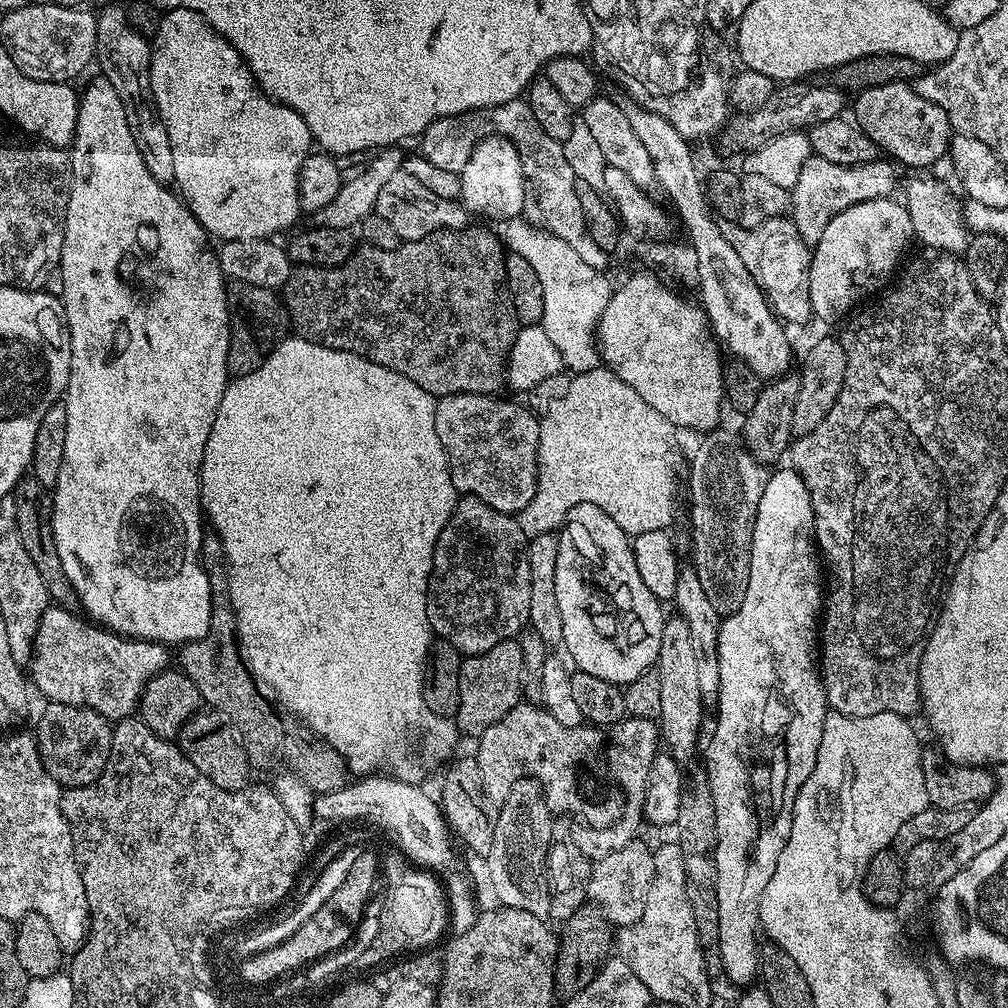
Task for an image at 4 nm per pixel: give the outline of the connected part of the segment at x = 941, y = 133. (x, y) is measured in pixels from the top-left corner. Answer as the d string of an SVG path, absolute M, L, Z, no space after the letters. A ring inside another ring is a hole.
M890 82L886 86L874 86L874 90L866 90L855 97L856 116L855 123L875 142L877 149L881 153L887 154L897 165L905 164L912 170L924 170L927 164L932 164L935 160L945 159L950 148L950 141L954 135L952 124L946 118L946 114L934 102L922 98L911 83Z

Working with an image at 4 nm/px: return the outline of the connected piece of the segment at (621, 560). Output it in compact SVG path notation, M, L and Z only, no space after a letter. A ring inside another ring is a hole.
M593 504L574 506L558 532L557 570L555 589L562 616L563 647L572 655L571 663L579 671L594 674L594 678L611 684L626 686L643 672L649 671L658 660L658 646L662 646L662 626L666 619L662 601L650 592L635 565L633 541L623 532L610 514Z

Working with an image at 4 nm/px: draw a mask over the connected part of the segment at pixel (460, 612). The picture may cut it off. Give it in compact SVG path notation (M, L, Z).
M461 495L457 499L456 509L450 514L450 518L434 546L432 573L428 579L428 593L426 594L428 621L433 633L439 639L450 642L450 646L454 646L464 656L473 656L474 654L482 654L486 650L491 650L494 646L498 646L498 642L506 642L519 637L525 631L526 625L529 623L528 615L530 614L530 565L527 561L529 541L529 537L525 536L520 521L515 515L494 510L489 504L482 502L476 496Z

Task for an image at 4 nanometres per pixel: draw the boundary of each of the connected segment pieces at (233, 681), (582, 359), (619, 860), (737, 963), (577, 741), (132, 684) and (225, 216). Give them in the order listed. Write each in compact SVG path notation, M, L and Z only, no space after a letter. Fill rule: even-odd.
M215 530L205 531L200 543L200 554L204 572L212 585L212 625L206 636L200 640L191 640L179 649L179 671L187 674L190 682L198 686L201 701L209 709L221 712L230 721L244 744L248 763L253 769L276 770L281 766L291 769L315 794L342 790L350 780L348 761L321 736L317 736L307 724L291 714L281 714L277 705L265 695L244 665L236 638L236 613L232 610L232 599L228 593L230 569L224 558L220 536Z
M527 219L507 221L503 228L502 240L507 251L526 258L526 262L534 266L538 282L542 282L544 309L539 327L543 328L546 338L558 346L560 356L564 359L564 368L578 373L601 367L602 357L594 333L602 318L602 310L606 310L614 291L613 285L608 285L605 273L594 266L586 266L586 262L582 262L578 253L566 246L562 238L537 228Z
M638 843L625 844L609 856L597 859L592 877L588 879L588 900L600 908L608 923L617 929L629 928L642 918L642 910L646 910L646 894L654 878L653 849Z
M777 467L771 473L766 482L766 490L762 490L762 502L758 502L758 514L754 522L754 534L752 535L752 549L750 550L750 578L746 582L746 594L742 598L742 606L736 612L727 613L720 621L720 633L718 634L718 674L720 675L720 692L716 696L716 704L714 706L717 716L716 729L712 732L712 741L708 744L708 765L706 771L708 774L708 785L712 791L714 798L714 814L716 815L716 889L718 890L718 938L720 939L720 949L722 950L722 966L726 970L726 974L738 986L748 986L753 983L752 979L757 979L758 976L758 939L756 940L756 932L758 936L758 929L760 928L760 903L762 902L762 894L766 890L766 882L770 882L771 876L774 874L774 866L778 866L778 854L782 854L782 846L786 846L786 842L790 838L790 826L792 825L792 811L794 810L794 802L798 790L806 782L806 778L810 778L810 770L814 770L814 762L818 758L818 746L822 746L822 726L826 722L828 713L830 711L828 706L828 699L824 697L824 686L822 677L818 671L818 621L822 616L822 568L818 563L817 553L814 551L814 509L812 506L812 493L808 490L808 481L804 480L800 473L793 470L791 467L785 468Z
M521 702L506 714L506 718L498 718L489 730L484 731L477 739L474 758L478 762L479 777L486 790L488 799L502 802L510 794L510 790L525 778L531 778L543 788L547 808L553 815L564 816L568 804L581 807L580 782L588 788L586 803L590 806L606 810L605 797L598 794L598 782L593 773L596 766L596 752L602 746L604 736L597 727L581 724L572 732L569 727L562 726L539 703ZM586 755L586 768L580 772L580 759Z
M50 606L42 614L42 622L38 622L36 641L32 643L31 683L34 688L36 683L36 688L45 696L45 701L89 708L105 716L109 722L129 719L140 707L140 695L144 693L145 686L159 672L169 667L169 649L151 640L134 640L118 636L103 626L89 622L83 615L76 615L80 614L59 606Z
M194 10L165 11L150 43L152 102L170 138L175 187L194 218L198 218L209 237L220 242L272 240L287 228L295 229L296 219L302 216L298 194L300 171L314 148L306 122L290 106L268 97L244 67L238 50Z

